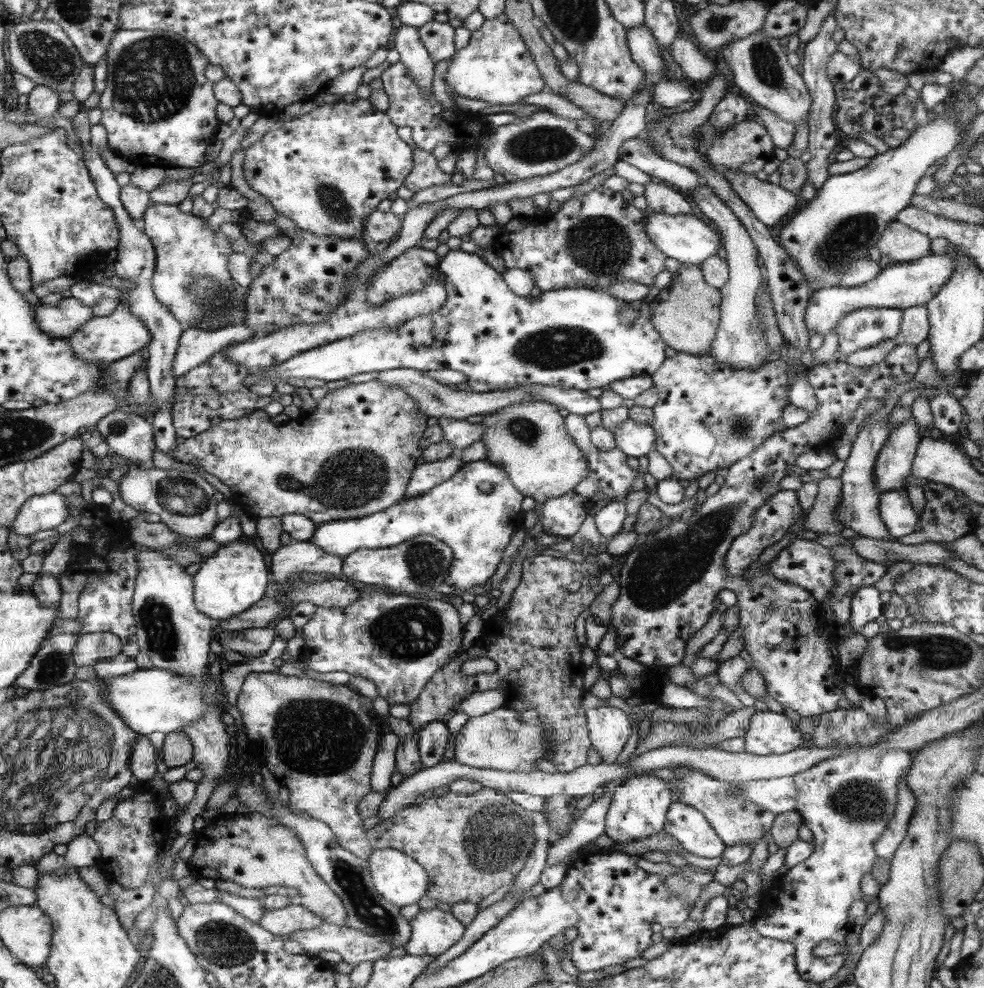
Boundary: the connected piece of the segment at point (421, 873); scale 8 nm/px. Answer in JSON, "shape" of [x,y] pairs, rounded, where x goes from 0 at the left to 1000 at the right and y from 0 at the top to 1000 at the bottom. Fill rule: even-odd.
{"shape":[[[381,860],[373,870],[381,900],[405,919],[423,915],[435,903],[436,885],[408,860]]]}

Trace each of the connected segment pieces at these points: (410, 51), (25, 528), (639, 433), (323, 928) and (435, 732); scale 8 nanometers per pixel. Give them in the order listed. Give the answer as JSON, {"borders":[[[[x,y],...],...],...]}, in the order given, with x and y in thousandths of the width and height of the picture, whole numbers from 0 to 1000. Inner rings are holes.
{"borders":[[[[409,25],[402,30],[399,49],[407,57],[405,63],[414,67],[416,76],[430,92],[436,94],[439,92],[439,79],[441,79],[443,63],[427,41],[425,28]]],[[[51,498],[33,502],[18,517],[12,528],[12,536],[18,543],[30,543],[46,536],[52,536],[67,528],[69,524],[69,506],[63,500]]],[[[640,423],[623,435],[626,452],[637,462],[657,462],[665,455],[668,445],[667,437],[663,430],[651,428]]],[[[328,933],[325,937],[315,941],[300,941],[294,947],[286,947],[290,952],[300,952],[310,961],[311,966],[323,968],[326,964],[341,964],[348,973],[362,978],[369,974],[382,973],[394,968],[398,964],[398,955],[390,953],[387,947],[375,946],[362,938],[341,937]]],[[[451,729],[436,731],[428,736],[424,744],[425,760],[430,775],[441,775],[449,770],[458,746]]]]}

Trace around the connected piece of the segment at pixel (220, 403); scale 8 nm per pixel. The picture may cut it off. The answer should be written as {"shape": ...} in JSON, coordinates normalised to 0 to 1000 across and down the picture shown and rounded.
{"shape":[[[224,354],[203,370],[195,372],[179,383],[179,405],[174,413],[176,430],[181,441],[188,444],[206,438],[227,425],[253,421],[260,415],[262,399],[254,397],[247,385],[254,379],[252,372],[234,366],[229,356]]]}

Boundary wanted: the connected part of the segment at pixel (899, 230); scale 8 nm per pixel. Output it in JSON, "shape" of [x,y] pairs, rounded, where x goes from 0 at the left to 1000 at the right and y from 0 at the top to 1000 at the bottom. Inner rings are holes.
{"shape":[[[910,223],[898,232],[891,250],[896,259],[905,261],[907,266],[925,265],[947,257],[945,244],[940,237]]]}

